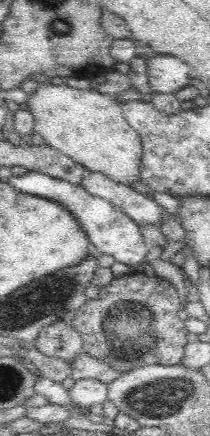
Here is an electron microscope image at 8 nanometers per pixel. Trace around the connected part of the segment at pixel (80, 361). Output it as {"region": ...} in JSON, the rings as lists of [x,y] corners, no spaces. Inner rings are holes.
{"region":[[[82,353],[69,363],[72,367],[71,378],[76,381],[80,378],[95,378],[104,382],[104,384],[108,384],[124,373],[123,370],[114,368],[106,361],[94,358],[88,353]]]}

